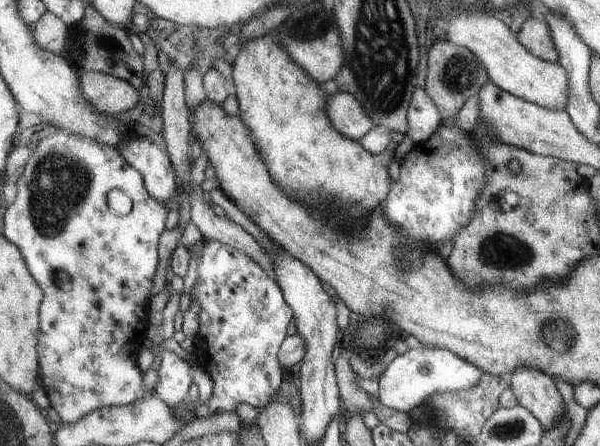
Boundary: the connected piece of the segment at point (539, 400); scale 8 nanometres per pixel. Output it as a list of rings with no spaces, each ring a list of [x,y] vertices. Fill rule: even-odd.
[[[523,364],[508,376],[518,403],[533,413],[545,430],[554,426],[563,414],[567,415],[563,398],[550,375]]]

